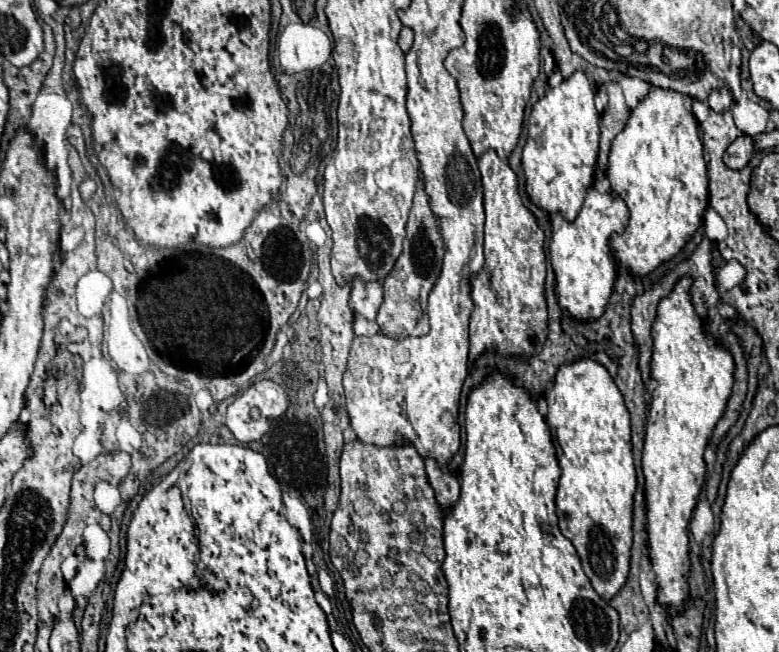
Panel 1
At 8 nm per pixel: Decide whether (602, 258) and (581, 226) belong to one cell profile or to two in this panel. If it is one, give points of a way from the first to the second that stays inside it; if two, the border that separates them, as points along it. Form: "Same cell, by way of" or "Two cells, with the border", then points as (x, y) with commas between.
Same cell, by way of (593, 252)

